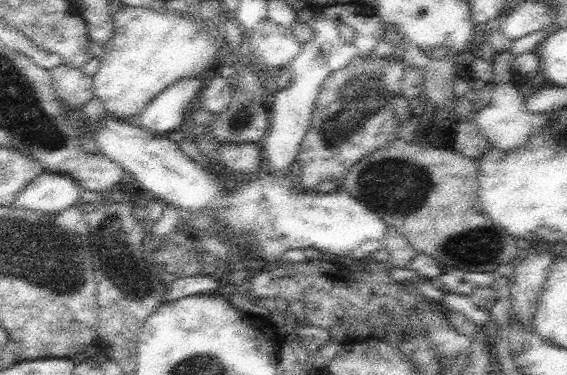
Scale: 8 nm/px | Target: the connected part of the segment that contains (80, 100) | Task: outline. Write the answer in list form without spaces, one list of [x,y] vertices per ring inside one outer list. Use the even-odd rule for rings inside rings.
[[[63,63],[49,71],[56,94],[68,108],[79,109],[95,98],[93,76],[86,75],[83,68],[72,68]]]

